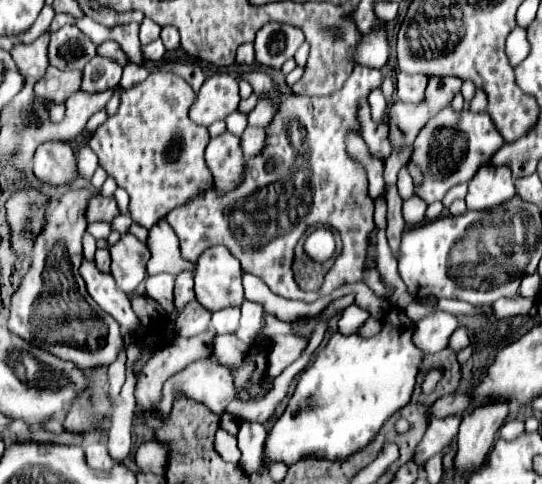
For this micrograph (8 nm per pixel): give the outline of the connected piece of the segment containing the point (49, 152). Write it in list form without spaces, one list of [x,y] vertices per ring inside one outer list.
[[[47,141],[41,143],[33,157],[33,173],[37,179],[51,185],[65,185],[77,179],[77,159],[71,143]]]

